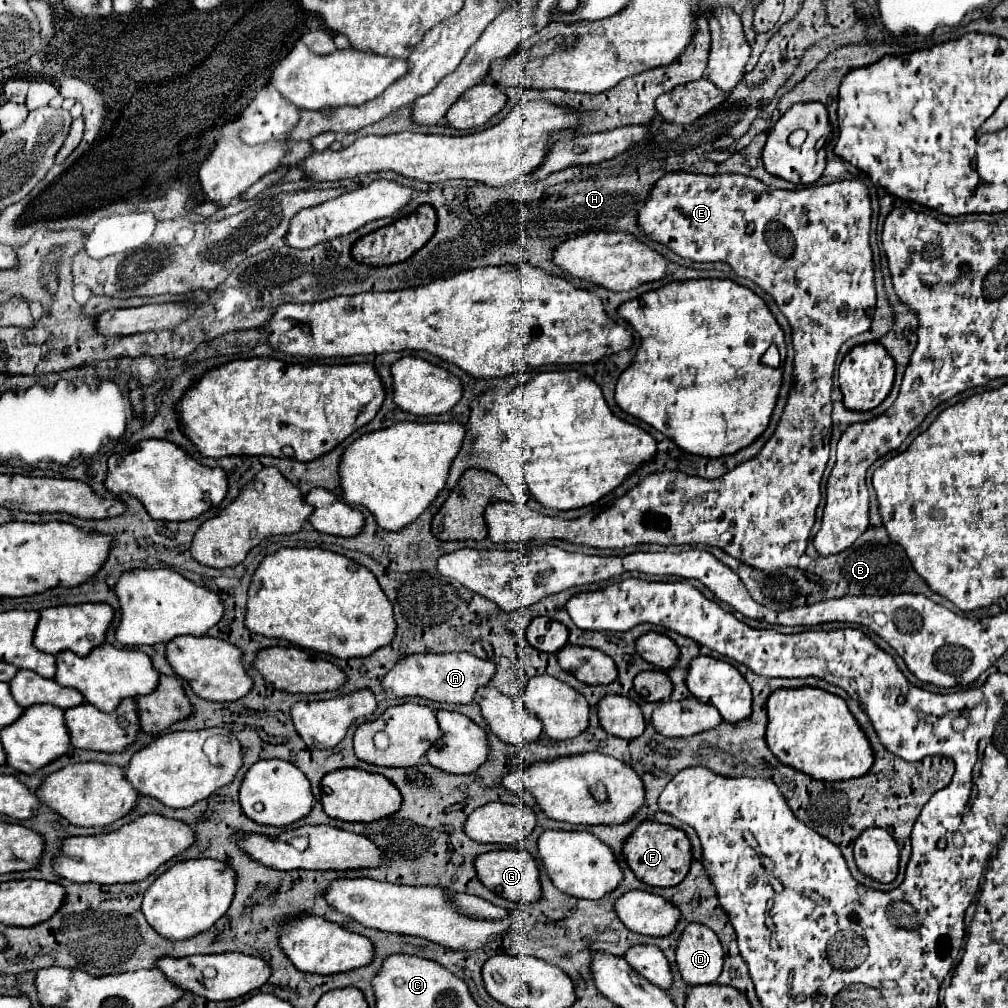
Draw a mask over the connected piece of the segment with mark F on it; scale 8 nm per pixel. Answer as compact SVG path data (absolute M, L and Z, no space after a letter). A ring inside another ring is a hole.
M657 822L639 824L637 830L633 832L633 838L625 842L623 854L635 876L649 886L677 886L687 876L691 866L691 842L687 834L669 824Z

